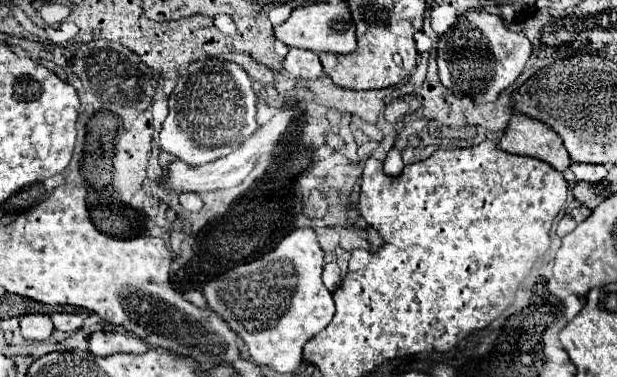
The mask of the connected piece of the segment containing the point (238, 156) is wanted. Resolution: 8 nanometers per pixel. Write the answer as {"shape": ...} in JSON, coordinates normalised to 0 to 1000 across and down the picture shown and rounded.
{"shape":[[[451,302],[451,308],[444,308],[428,340],[418,340],[418,350],[412,350],[386,398],[379,398],[366,419],[357,419],[353,430],[340,430],[334,440],[305,440],[305,435],[298,435],[292,424],[276,430],[269,462],[259,472],[259,493],[266,504],[276,504],[276,509],[334,509],[334,504],[373,499],[373,493],[389,488],[405,462],[405,451],[412,446],[412,435],[421,419],[421,408],[441,398],[451,382],[451,371],[460,355],[460,345],[467,340],[470,318],[473,318],[470,302]]]}

